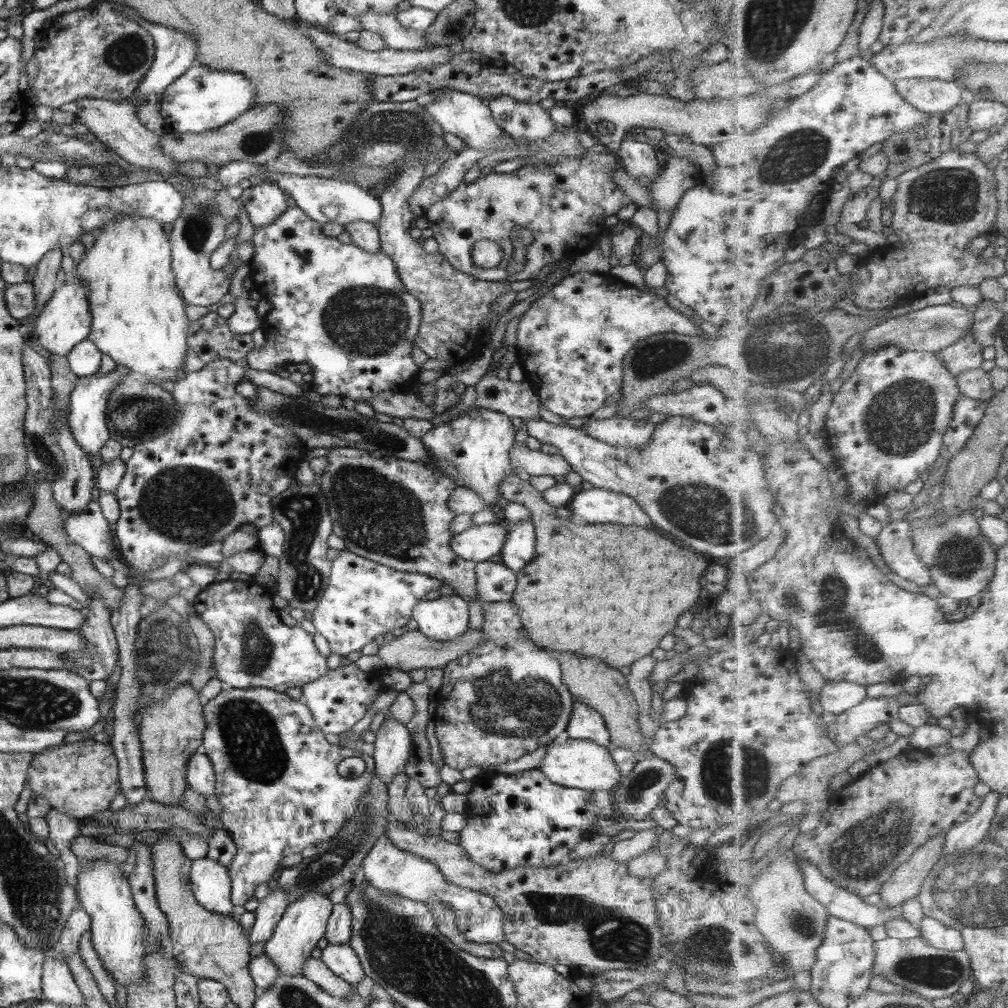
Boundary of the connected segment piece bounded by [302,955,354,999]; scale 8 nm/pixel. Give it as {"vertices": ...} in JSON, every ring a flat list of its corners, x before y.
{"vertices":[[312,955,306,957,306,961,302,965,302,972,306,978,336,998,348,999,354,994,353,986,350,983,334,974,324,962]]}

